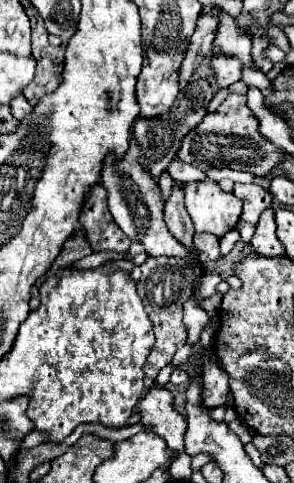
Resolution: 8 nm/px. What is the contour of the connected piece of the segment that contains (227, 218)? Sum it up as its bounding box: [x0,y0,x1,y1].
[183,179,241,237]

